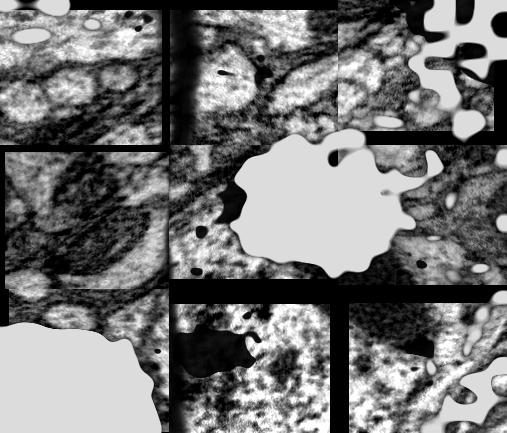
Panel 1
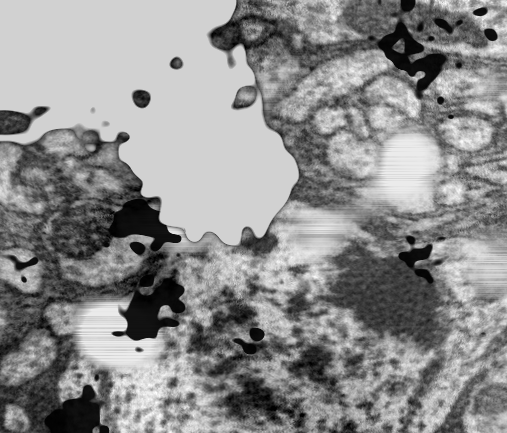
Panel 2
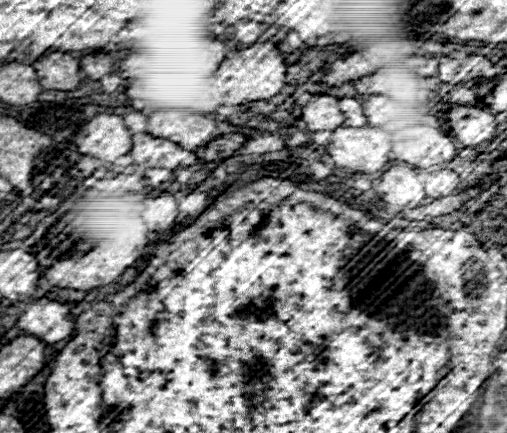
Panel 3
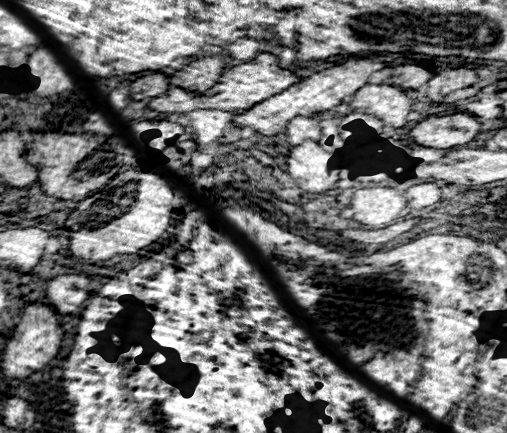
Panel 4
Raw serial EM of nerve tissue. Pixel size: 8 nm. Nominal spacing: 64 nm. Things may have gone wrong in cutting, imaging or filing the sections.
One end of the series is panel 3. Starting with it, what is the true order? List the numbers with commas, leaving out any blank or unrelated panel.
3, 1, 2, 4

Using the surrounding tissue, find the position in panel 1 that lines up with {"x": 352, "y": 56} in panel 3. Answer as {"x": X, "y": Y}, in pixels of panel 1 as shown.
{"x": 325, "y": 64}

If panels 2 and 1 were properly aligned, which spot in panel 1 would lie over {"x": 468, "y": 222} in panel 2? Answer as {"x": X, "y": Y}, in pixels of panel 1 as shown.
{"x": 436, "y": 220}

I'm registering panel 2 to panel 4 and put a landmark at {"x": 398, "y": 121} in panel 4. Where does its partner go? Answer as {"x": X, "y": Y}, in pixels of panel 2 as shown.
{"x": 416, "y": 116}

